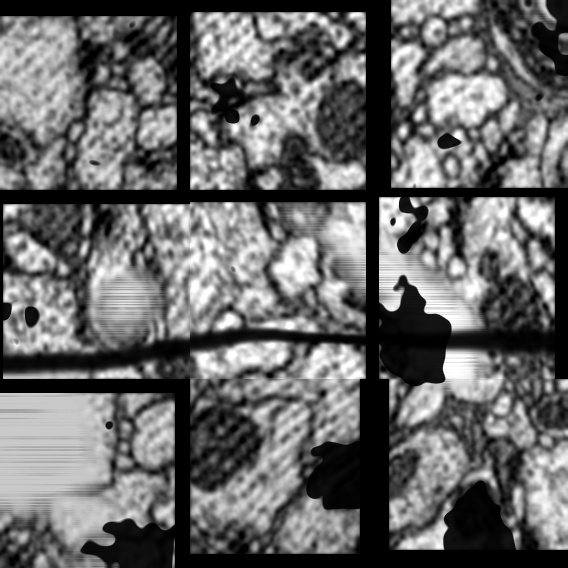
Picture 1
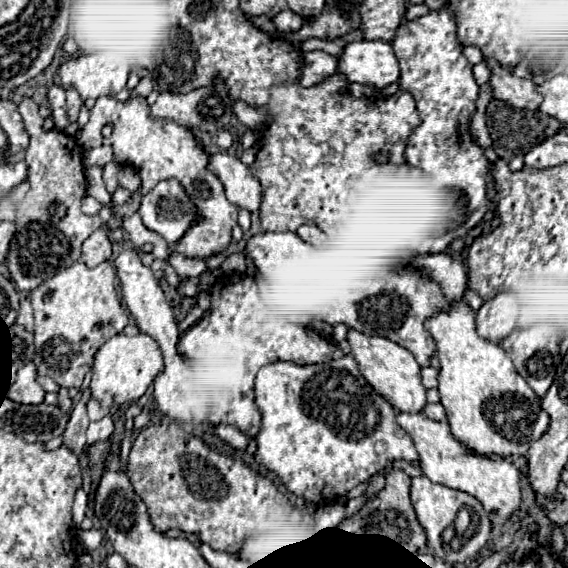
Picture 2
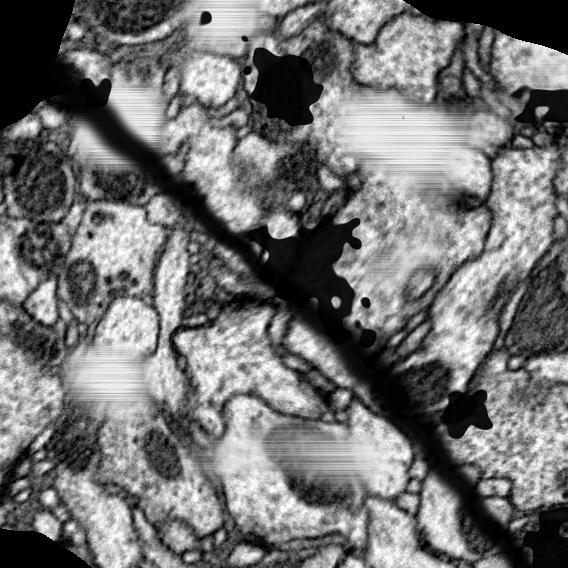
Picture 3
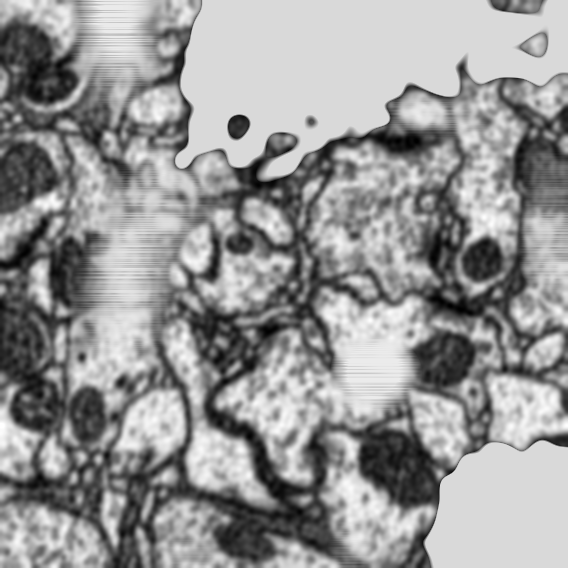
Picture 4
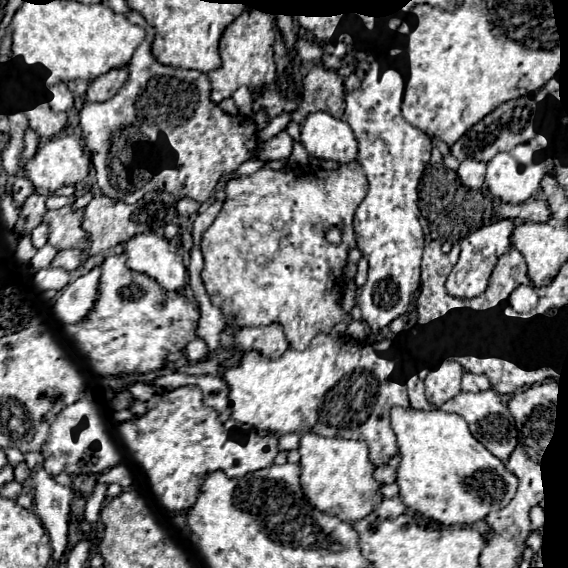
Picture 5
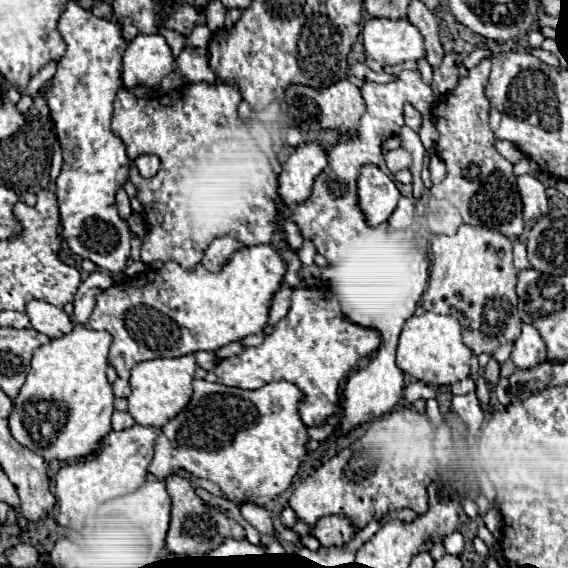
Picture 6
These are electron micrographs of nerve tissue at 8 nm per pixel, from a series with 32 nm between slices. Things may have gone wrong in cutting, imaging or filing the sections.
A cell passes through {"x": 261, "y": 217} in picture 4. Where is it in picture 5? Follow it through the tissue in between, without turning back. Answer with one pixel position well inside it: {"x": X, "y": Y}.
{"x": 154, "y": 257}

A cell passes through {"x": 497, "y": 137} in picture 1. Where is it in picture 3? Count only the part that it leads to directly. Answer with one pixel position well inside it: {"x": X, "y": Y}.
{"x": 170, "y": 88}

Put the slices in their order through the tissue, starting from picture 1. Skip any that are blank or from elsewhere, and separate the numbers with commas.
1, 2, 3, 6, 4, 5

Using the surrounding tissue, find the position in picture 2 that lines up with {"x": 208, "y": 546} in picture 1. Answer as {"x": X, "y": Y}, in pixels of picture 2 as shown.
{"x": 359, "y": 495}

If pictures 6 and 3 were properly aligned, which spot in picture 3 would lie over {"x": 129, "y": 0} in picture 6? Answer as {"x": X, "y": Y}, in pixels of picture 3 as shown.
{"x": 495, "y": 125}

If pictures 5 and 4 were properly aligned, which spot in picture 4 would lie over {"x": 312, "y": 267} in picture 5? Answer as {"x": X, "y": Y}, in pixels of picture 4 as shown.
{"x": 406, "y": 231}

